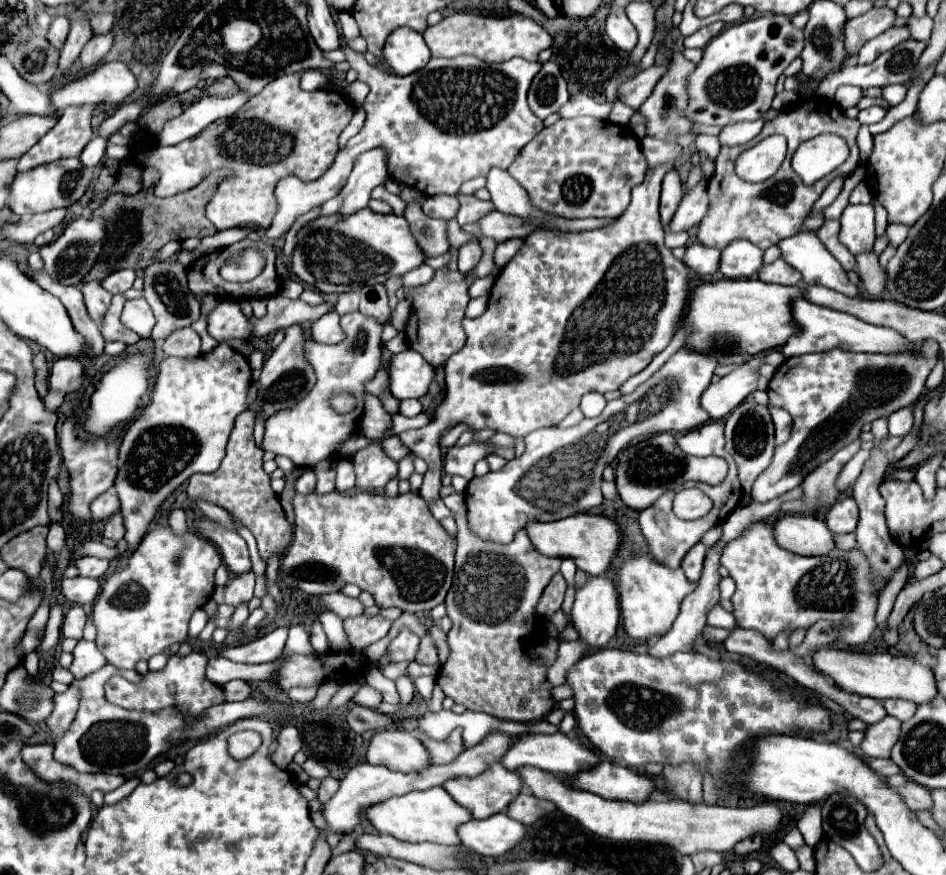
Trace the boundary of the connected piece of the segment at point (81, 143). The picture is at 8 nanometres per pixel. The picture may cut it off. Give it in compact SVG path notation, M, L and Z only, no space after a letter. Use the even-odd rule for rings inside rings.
M70 106L62 112L56 126L40 138L20 160L18 170L30 170L44 162L80 156L92 140L92 112L96 106Z

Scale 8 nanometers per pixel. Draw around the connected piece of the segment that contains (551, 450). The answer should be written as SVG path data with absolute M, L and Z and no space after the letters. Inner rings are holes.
M680 348L670 360L640 384L632 394L620 396L606 404L598 418L582 420L570 428L544 428L524 438L526 450L520 458L510 460L500 472L488 472L468 482L468 524L480 538L510 542L516 530L526 522L554 522L596 508L604 502L600 484L604 468L626 448L632 438L660 432L690 432L710 420L700 408L700 396L710 386L718 362ZM674 380L678 392L674 396Z

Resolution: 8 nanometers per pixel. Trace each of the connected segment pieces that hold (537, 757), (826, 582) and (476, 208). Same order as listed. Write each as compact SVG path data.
M560 732L558 734L546 734L546 736L544 734L526 734L522 738L520 736L512 738L510 748L500 758L500 764L512 772L516 772L524 766L536 766L536 768L552 772L552 774L576 774L580 770L594 766L596 762L600 762L600 760L594 756L594 752L588 746L584 746L582 742L572 740Z
M756 522L740 538L726 544L720 562L722 562L722 566L728 568L732 580L736 582L736 592L732 596L732 606L734 606L732 614L736 618L736 624L742 628L758 630L768 640L774 640L776 634L786 626L792 630L810 628L820 618L844 622L844 634L840 634L840 638L836 640L836 644L840 644L840 648L856 648L858 644L868 642L876 630L874 616L876 616L876 608L878 608L878 596L886 582L872 572L866 554L858 548L854 548L854 550L834 548L830 554L824 554L824 556L792 554L792 552L782 550L774 542L770 524Z
M458 196L458 198L460 198L460 214L456 216L456 220L460 226L478 222L480 218L484 218L486 214L490 214L494 210L490 200L484 202L484 200L478 200L474 196Z

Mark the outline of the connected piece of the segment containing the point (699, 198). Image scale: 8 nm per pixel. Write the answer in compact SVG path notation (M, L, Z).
M701 181L698 186L690 188L684 194L684 198L682 198L672 222L670 222L670 230L672 232L688 230L688 228L696 226L706 216L708 206L710 206L706 187L706 181Z

